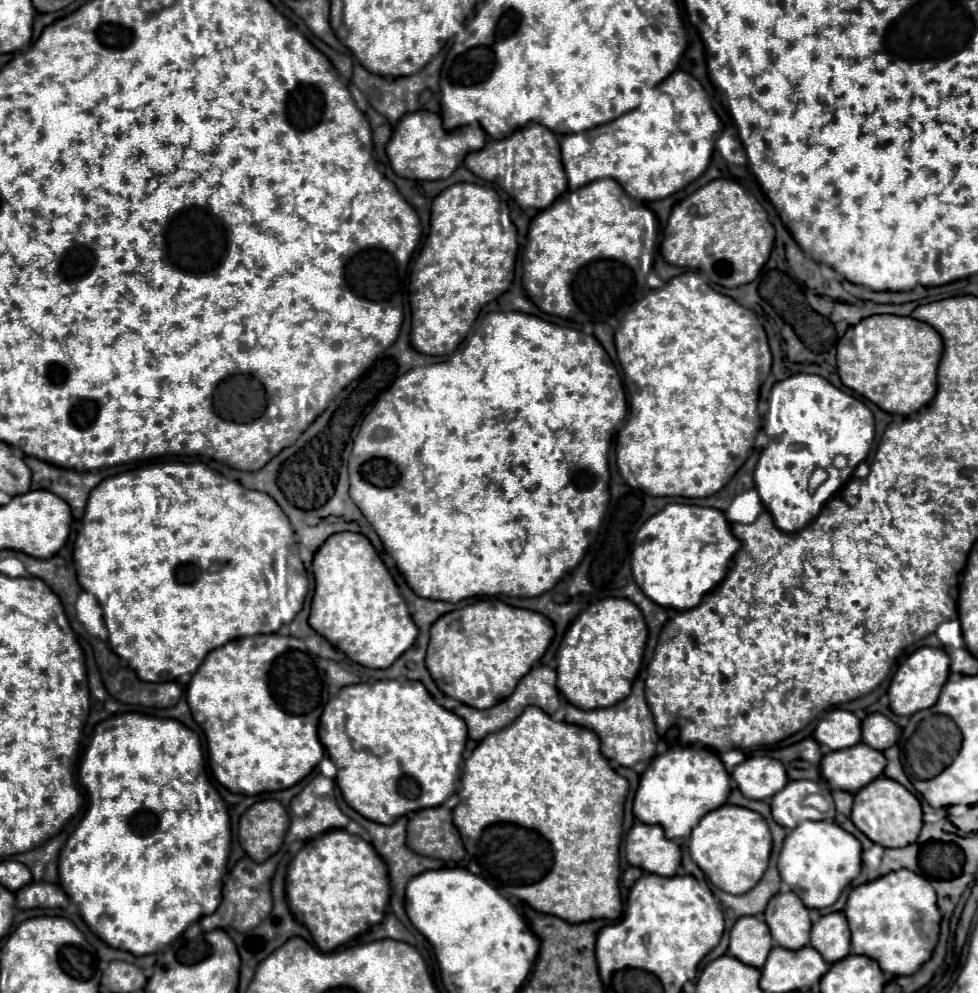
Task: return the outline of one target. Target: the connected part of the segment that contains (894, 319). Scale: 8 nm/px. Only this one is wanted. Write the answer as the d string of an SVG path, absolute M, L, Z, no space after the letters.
M869 316L839 340L837 372L841 382L889 414L909 416L927 406L937 392L937 366L943 338L925 322L901 316Z

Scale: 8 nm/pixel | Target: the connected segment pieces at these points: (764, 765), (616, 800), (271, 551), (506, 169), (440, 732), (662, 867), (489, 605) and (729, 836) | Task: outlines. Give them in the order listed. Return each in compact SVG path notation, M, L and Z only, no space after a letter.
M769 756L747 758L743 764L735 766L731 776L743 796L751 800L769 800L787 784L785 766Z
M529 706L513 724L483 738L477 744L477 748L473 750L473 754L467 758L463 776L461 776L461 788L457 792L459 804L453 808L453 822L457 824L459 832L461 832L467 854L471 858L475 858L475 862L479 864L481 876L485 876L485 880L489 880L489 884L493 884L499 892L505 892L505 896L519 898L519 900L527 902L529 906L533 906L537 912L561 916L563 920L569 920L571 924L587 922L593 918L617 920L622 916L623 910L621 894L619 894L619 872L621 872L619 870L619 842L621 842L623 804L625 804L627 788L629 788L627 780L623 776L619 776L609 766L605 756L601 754L601 744L593 730L575 726L575 724L567 724L567 722L557 722L549 714L545 714L541 708Z
M165 462L147 465L145 470L139 470L139 472L123 472L123 474L105 478L89 494L85 516L81 521L83 527L77 534L75 548L73 548L77 580L85 592L93 594L99 600L103 608L103 620L109 630L109 644L113 652L125 658L129 666L137 672L137 676L145 682L169 682L185 674L193 674L201 666L209 650L219 648L227 644L229 640L243 638L243 636L273 634L283 624L289 624L295 618L295 614L303 608L303 600L309 590L309 580L307 580L303 562L299 560L297 550L295 550L295 545L302 544L299 544L299 538L295 535L287 516L281 512L281 508L269 494L247 490L239 482L227 480L219 472L211 470L207 464Z
M527 124L503 140L491 140L483 150L469 152L465 166L479 178L502 188L521 208L549 208L567 190L567 176L561 164L555 134L541 124Z
M395 678L341 688L323 708L319 720L319 740L337 766L335 780L345 802L367 820L393 824L409 812L441 806L451 794L455 794L463 748L467 742L467 724L451 710L439 706L421 682Z
M633 824L625 840L625 856L631 866L659 876L675 876L681 862L679 846L665 838L661 826Z
M479 600L447 612L433 624L425 664L443 694L483 710L511 696L517 682L545 654L553 636L551 620L539 612L511 608L501 600Z
M725 804L717 812L709 812L689 836L689 852L693 862L707 874L713 886L729 894L745 894L753 888L769 864L771 832L765 818L749 808Z

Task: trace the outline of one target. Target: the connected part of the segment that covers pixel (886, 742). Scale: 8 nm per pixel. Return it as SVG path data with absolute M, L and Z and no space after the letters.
M879 712L869 714L861 722L861 730L863 730L863 742L877 750L885 750L885 748L893 746L897 742L897 734L899 734L897 724Z

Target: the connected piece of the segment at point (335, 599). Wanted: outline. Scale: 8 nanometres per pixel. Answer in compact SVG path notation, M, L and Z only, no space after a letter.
M337 532L329 536L315 554L313 576L315 576L315 594L309 624L317 634L327 638L341 652L345 652L353 662L363 664L367 668L389 668L417 640L419 628L409 616L407 602L399 594L393 576L385 568L383 560L375 552L373 544L367 540L367 536L355 532Z

